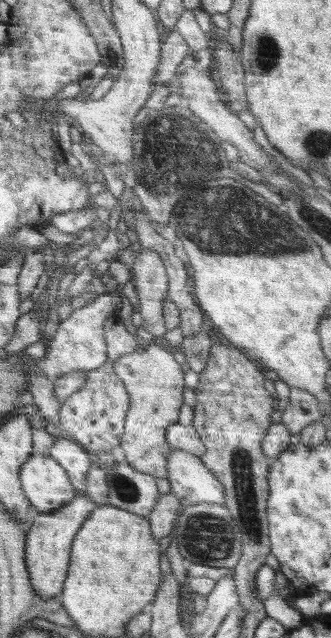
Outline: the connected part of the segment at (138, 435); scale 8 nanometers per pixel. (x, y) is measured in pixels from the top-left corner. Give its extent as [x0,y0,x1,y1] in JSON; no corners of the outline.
[113,342,185,479]

